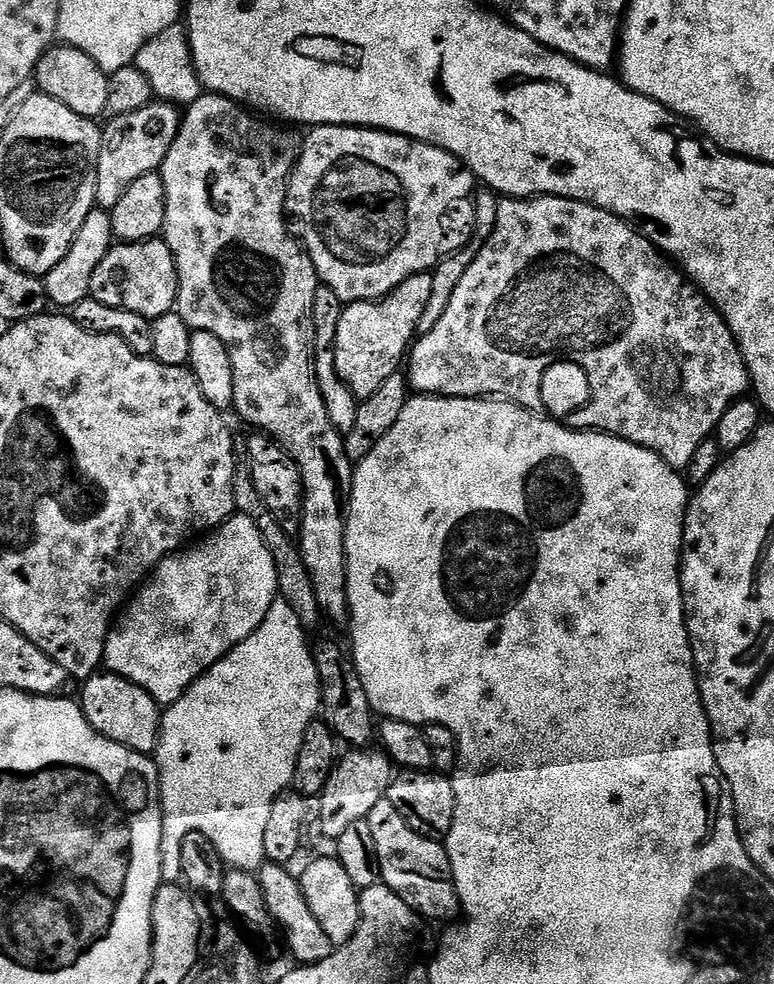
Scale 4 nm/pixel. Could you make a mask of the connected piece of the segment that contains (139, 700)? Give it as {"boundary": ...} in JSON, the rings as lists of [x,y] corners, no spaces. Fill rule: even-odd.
{"boundary":[[[107,670],[88,677],[81,688],[84,689],[81,690],[80,696],[78,695],[80,709],[103,736],[135,752],[155,753],[160,745],[162,708],[150,693],[142,690],[142,686],[122,678],[117,672]]]}

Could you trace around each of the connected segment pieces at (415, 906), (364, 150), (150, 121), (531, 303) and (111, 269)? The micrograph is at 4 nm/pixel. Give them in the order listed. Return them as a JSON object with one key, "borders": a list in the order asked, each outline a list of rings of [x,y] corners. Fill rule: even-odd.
{"borders":[[[[382,799],[367,818],[378,850],[380,878],[390,890],[394,890],[410,906],[417,917],[428,920],[455,921],[461,915],[460,895],[456,893],[456,883],[452,880],[452,867],[448,849],[441,841],[431,840],[418,834],[394,810],[394,802]]],[[[321,124],[313,127],[312,132],[298,148],[298,159],[295,168],[292,169],[292,177],[288,180],[288,207],[286,216],[293,225],[300,227],[298,231],[302,247],[312,259],[312,265],[316,271],[319,283],[323,287],[334,290],[342,302],[355,302],[358,300],[381,300],[386,294],[390,294],[406,278],[410,278],[419,272],[431,272],[442,259],[442,215],[452,206],[464,199],[471,197],[474,192],[474,177],[469,168],[454,154],[442,150],[433,144],[427,144],[421,140],[412,140],[409,136],[399,136],[396,132],[381,132],[378,128],[357,128],[347,124]]],[[[151,102],[133,113],[113,116],[103,125],[104,141],[98,158],[98,190],[96,203],[101,209],[118,206],[122,194],[142,174],[159,172],[170,146],[180,134],[182,112],[177,105]]],[[[561,196],[504,198],[500,200],[498,218],[490,238],[482,246],[478,258],[470,262],[470,270],[462,274],[462,282],[458,282],[454,294],[450,294],[450,306],[446,306],[442,318],[438,318],[438,326],[423,333],[413,343],[406,360],[406,375],[409,385],[420,394],[503,398],[519,404],[527,412],[540,414],[545,411],[544,379],[551,372],[553,386],[564,393],[553,398],[547,412],[549,417],[562,422],[565,428],[606,432],[626,442],[634,442],[646,450],[657,452],[671,468],[677,470],[688,469],[698,446],[702,446],[702,442],[715,433],[722,414],[726,414],[728,407],[741,399],[750,388],[748,367],[730,326],[720,315],[720,309],[686,279],[683,271],[669,257],[627,220],[619,220],[614,214],[596,208],[586,200],[567,200]]],[[[160,238],[140,240],[136,244],[117,243],[106,254],[106,258],[102,258],[102,262],[98,262],[98,270],[94,270],[94,278],[90,282],[90,295],[98,302],[103,302],[105,306],[125,308],[134,314],[142,314],[151,321],[175,309],[179,289],[176,259],[170,246]]]]}

